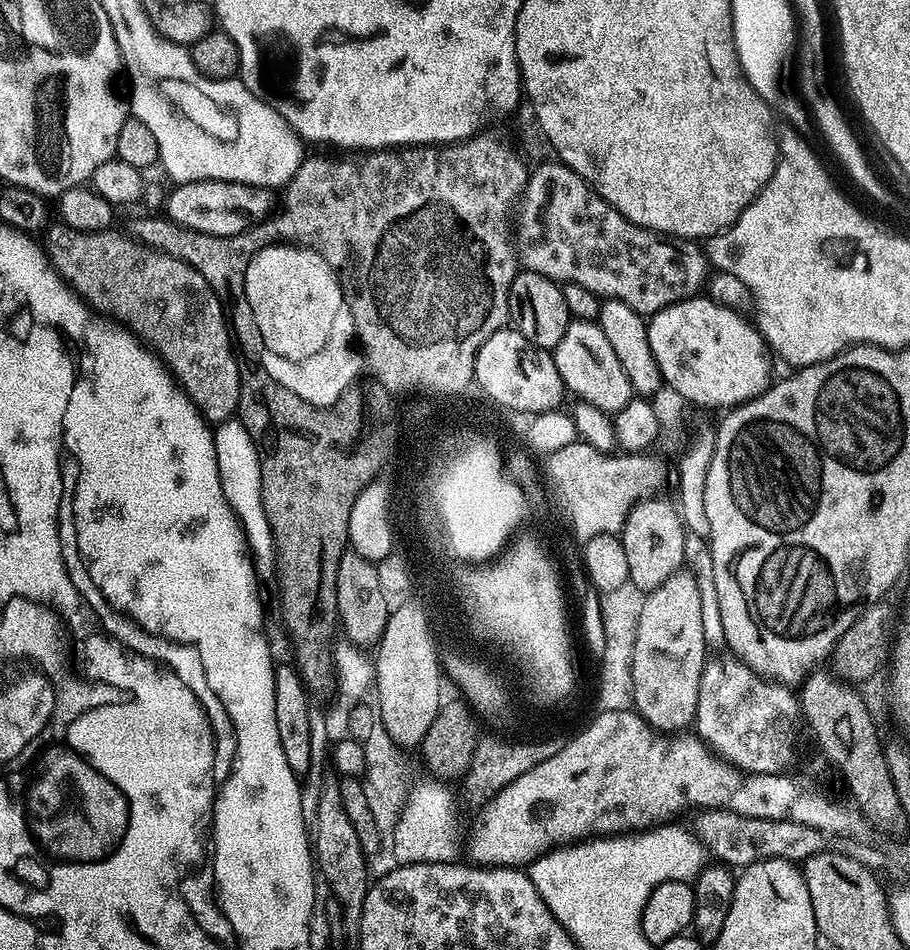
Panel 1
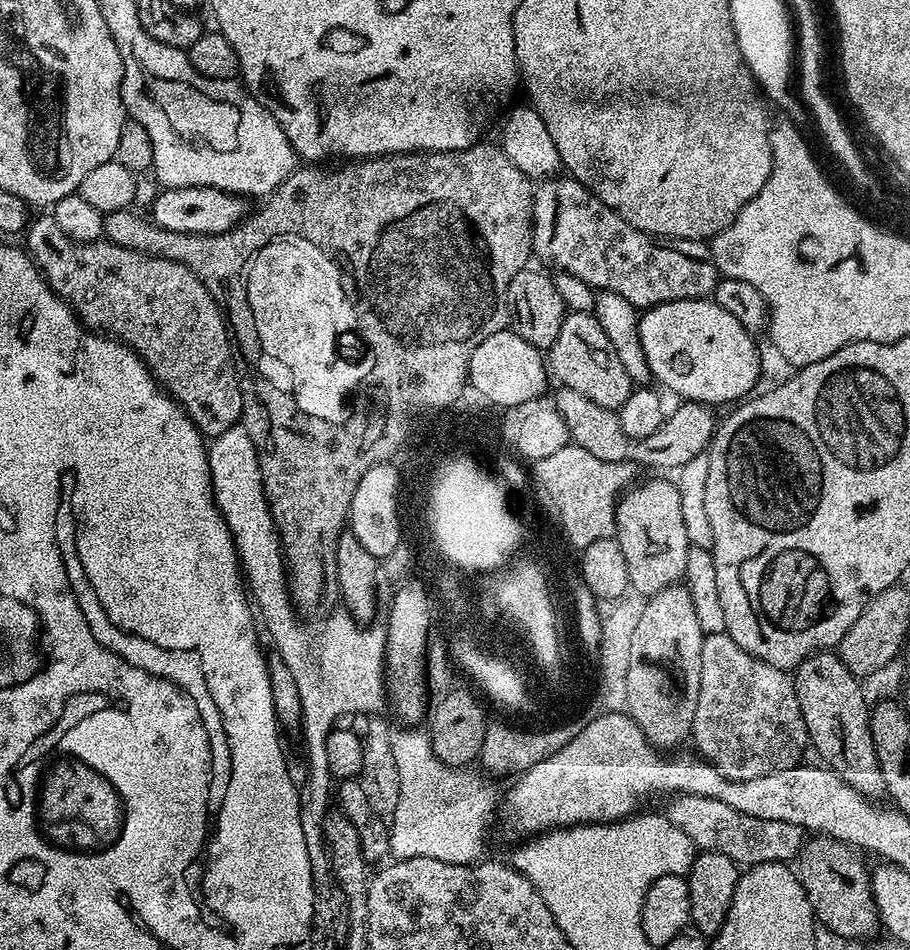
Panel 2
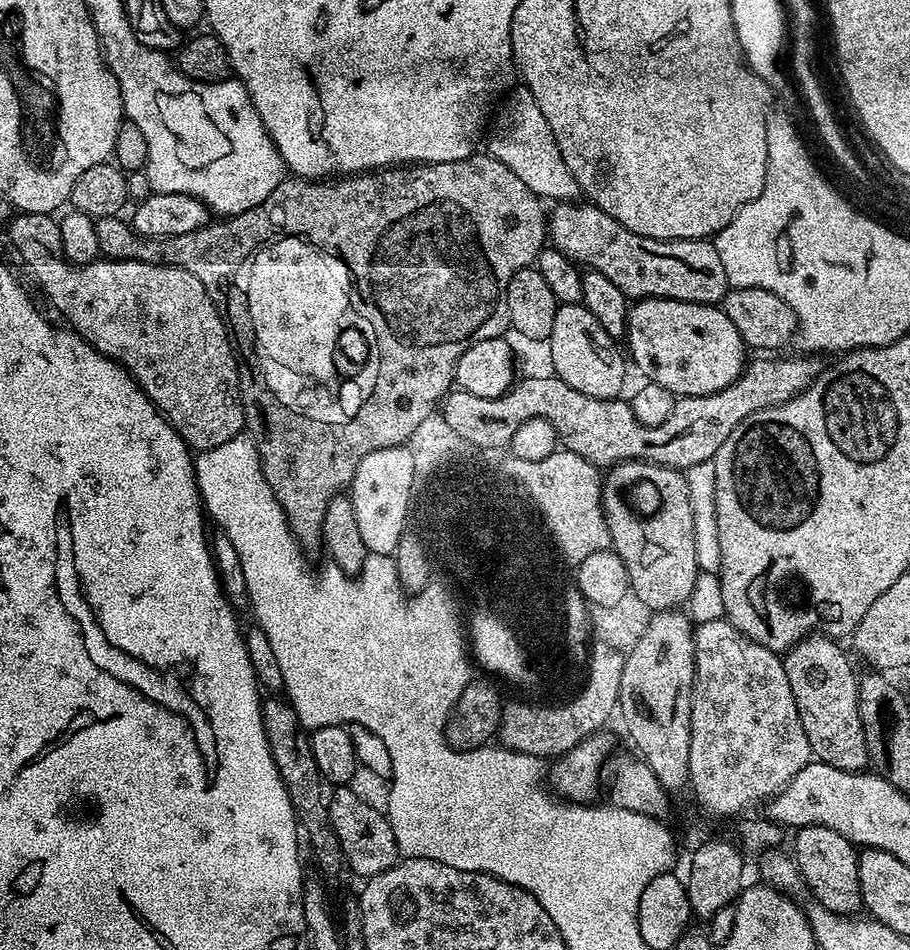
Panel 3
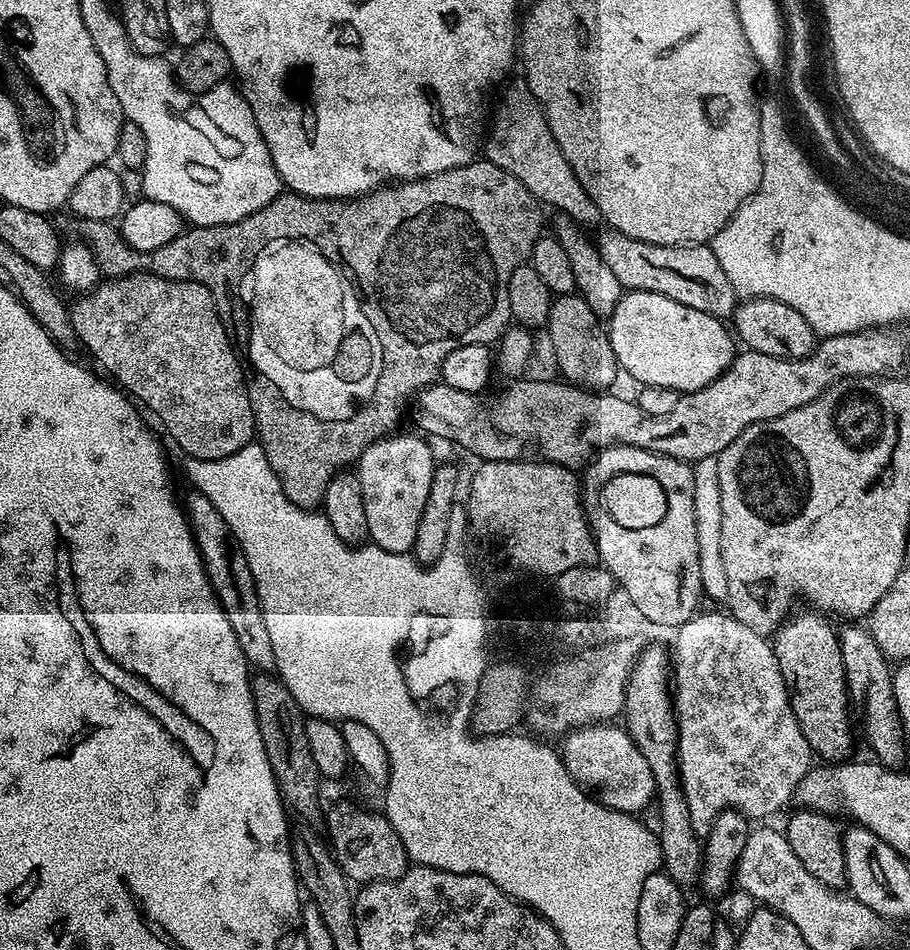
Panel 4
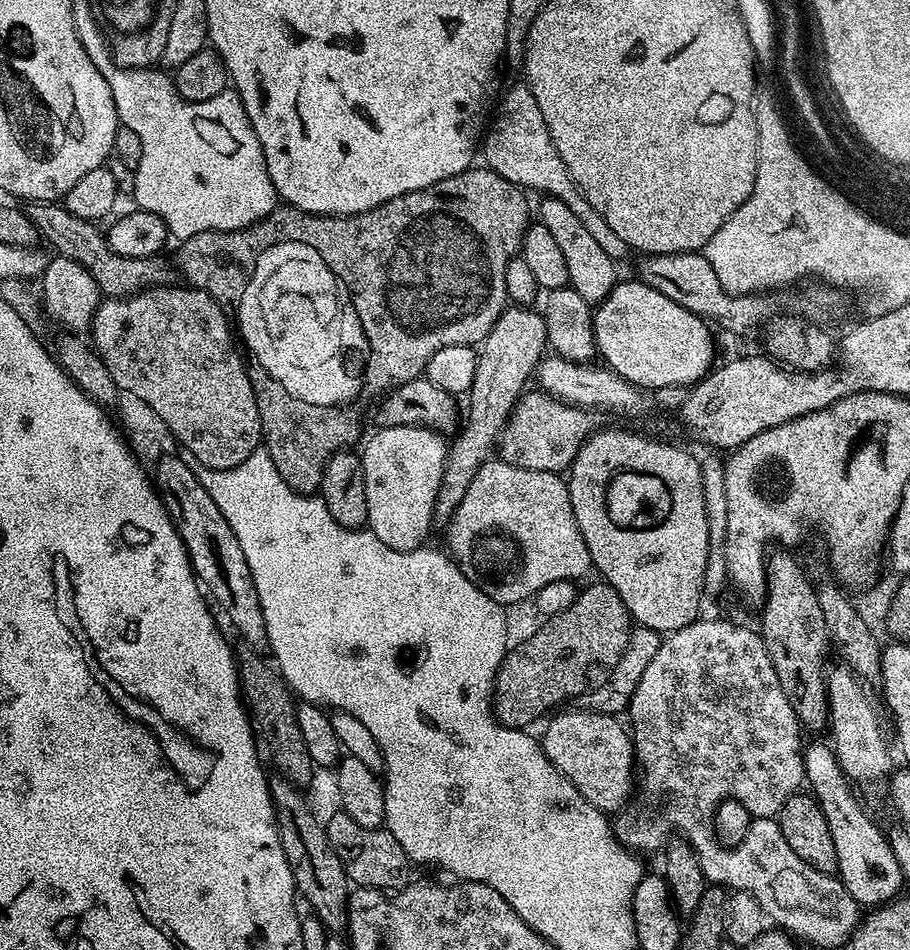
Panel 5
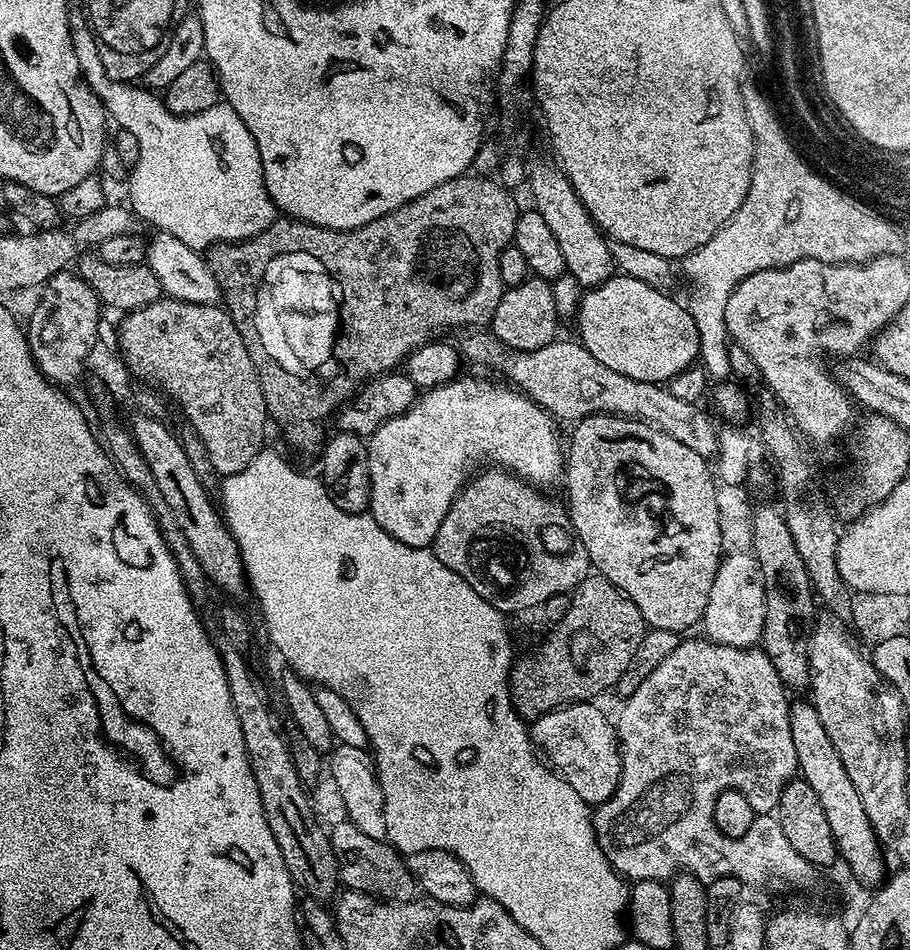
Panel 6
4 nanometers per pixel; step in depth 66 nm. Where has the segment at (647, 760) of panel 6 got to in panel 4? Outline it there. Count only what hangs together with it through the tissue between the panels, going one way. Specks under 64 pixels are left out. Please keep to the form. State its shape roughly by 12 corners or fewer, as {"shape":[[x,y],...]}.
{"shape":[[727,611],[675,629],[692,824],[752,822],[814,760],[771,643]]}

